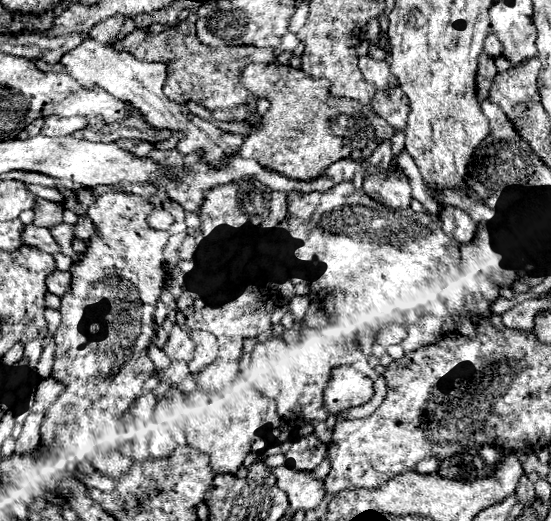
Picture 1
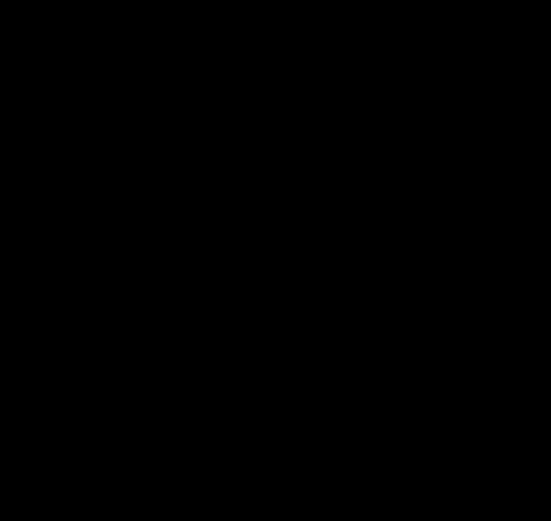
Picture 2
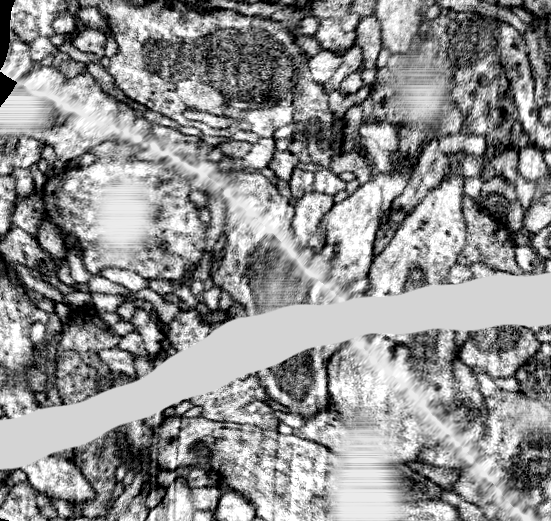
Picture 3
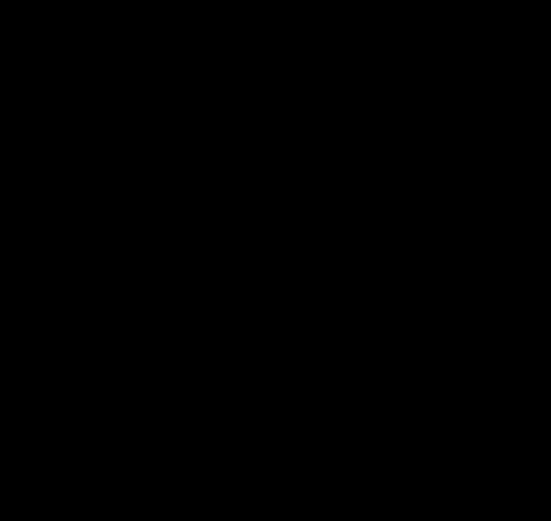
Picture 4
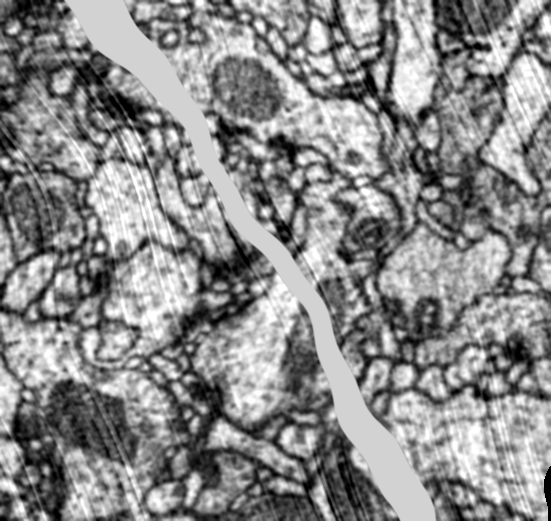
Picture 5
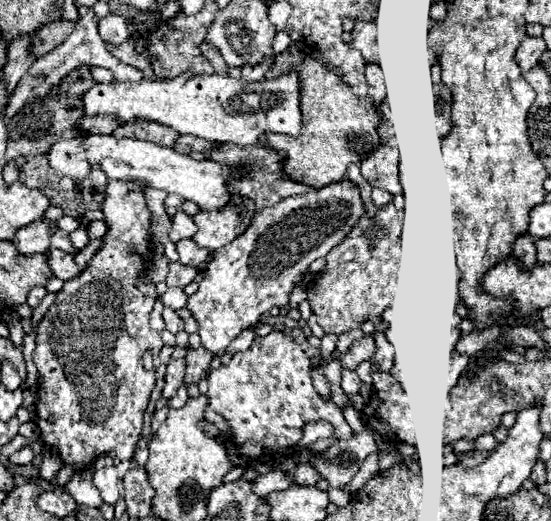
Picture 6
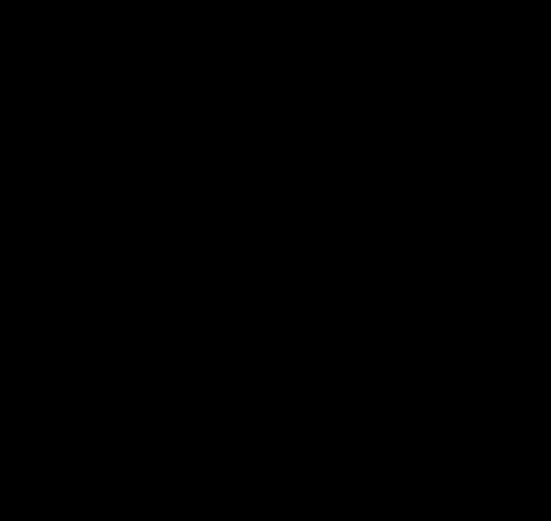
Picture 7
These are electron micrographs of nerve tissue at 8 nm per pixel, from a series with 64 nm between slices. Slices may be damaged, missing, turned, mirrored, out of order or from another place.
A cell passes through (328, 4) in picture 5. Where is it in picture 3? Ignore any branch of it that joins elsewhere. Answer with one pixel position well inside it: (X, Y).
(368, 33)

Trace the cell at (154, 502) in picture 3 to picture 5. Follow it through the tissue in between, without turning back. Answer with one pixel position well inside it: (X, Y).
(166, 497)

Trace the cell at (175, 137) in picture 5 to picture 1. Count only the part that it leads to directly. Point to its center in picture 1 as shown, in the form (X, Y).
(177, 371)

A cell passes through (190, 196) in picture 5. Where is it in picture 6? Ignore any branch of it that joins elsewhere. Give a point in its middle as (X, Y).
(197, 361)

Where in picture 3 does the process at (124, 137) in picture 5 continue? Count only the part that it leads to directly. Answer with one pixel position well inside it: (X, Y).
(190, 145)

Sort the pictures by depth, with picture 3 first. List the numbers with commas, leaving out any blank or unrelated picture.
3, 6, 1, 5

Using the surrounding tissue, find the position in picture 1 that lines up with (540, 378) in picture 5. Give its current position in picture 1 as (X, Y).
(378, 5)

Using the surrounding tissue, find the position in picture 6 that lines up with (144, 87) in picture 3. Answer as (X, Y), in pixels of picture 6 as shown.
(131, 414)

